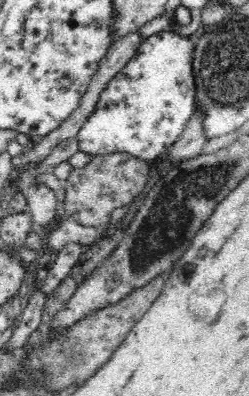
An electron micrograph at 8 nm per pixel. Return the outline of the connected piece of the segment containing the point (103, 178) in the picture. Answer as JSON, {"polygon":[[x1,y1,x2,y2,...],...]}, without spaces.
{"polygon":[[128,153,93,156,82,168,72,169,66,180,64,208,66,218,81,225,97,227,108,225,109,214,136,198,148,180,148,162]]}

